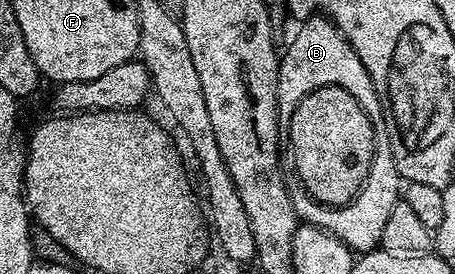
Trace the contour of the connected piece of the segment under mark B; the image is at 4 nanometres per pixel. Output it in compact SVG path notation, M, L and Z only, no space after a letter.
M316 17L305 22L304 27L292 39L288 48L283 48L276 68L276 124L278 125L278 137L282 141L288 141L290 137L291 115L297 109L304 95L310 94L316 87L328 84L339 84L346 90L348 83L364 83L364 103L361 109L370 119L373 126L375 145L373 149L372 164L369 167L368 179L352 202L329 209L326 206L316 205L312 208L304 204L306 192L299 182L288 183L288 197L292 202L292 208L297 220L305 224L318 227L320 230L340 240L349 251L353 253L367 253L380 247L382 229L386 226L386 220L390 217L390 209L401 202L402 180L394 153L390 149L388 130L384 120L384 110L380 104L378 93L374 89L374 81L370 81L370 73L366 73L366 65L358 61L358 53L344 39L344 35L324 17Z

